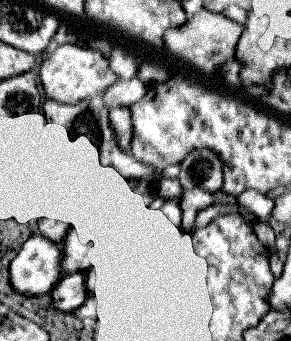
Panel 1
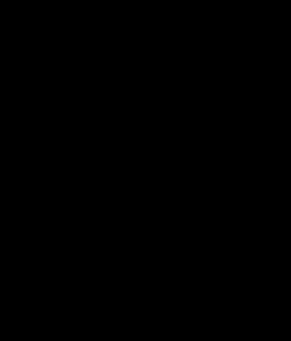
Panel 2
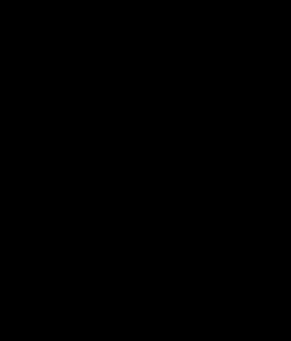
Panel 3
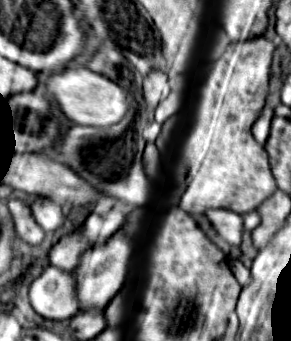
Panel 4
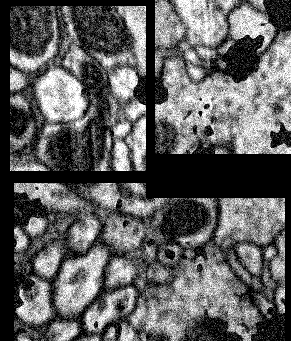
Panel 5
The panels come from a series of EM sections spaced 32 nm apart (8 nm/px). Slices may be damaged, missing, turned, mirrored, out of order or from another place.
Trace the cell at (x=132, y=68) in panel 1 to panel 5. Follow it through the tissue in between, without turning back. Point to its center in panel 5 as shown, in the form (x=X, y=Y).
(x=126, y=82)

